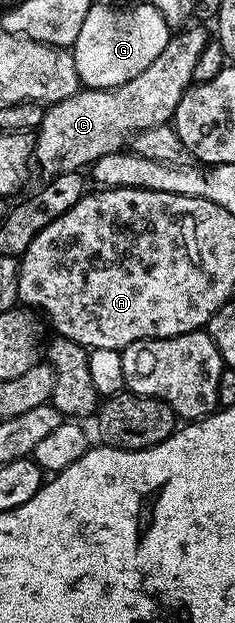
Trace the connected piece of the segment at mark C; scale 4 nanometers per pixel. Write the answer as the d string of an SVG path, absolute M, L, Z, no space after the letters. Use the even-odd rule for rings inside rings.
M186 26L175 31L170 37L168 46L164 46L164 50L160 50L156 62L152 62L152 66L148 66L148 70L136 74L136 78L115 88L86 88L60 102L49 105L42 124L37 128L34 136L33 163L37 167L39 164L46 171L47 177L56 176L60 172L77 172L93 164L96 158L100 158L104 154L112 154L125 149L128 141L138 133L173 121L174 111L180 98L195 83L196 62L199 61L200 54L208 43L205 30L194 27Z

